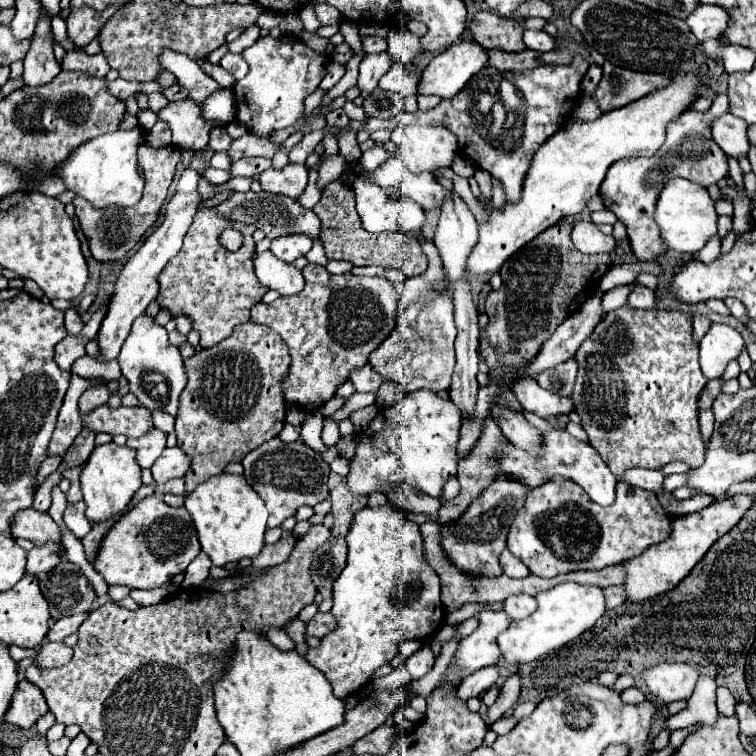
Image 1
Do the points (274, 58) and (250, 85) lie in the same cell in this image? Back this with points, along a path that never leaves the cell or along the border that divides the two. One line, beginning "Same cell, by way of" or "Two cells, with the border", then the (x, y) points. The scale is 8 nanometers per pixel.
Same cell, by way of (267, 77)

